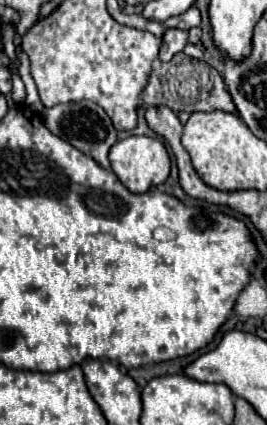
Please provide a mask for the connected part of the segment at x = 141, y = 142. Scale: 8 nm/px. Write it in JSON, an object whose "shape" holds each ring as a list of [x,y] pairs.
{"shape":[[[129,136],[125,140],[119,140],[113,146],[113,150],[109,150],[109,160],[111,160],[111,170],[117,174],[121,184],[133,194],[143,194],[151,186],[163,184],[169,178],[169,170],[171,170],[171,160],[165,144],[149,136]]]}

